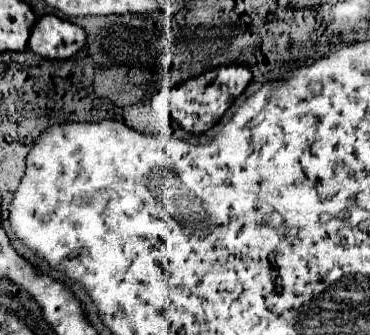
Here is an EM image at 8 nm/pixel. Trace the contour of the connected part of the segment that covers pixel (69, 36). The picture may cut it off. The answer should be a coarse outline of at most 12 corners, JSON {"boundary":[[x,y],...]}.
{"boundary":[[42,16],[28,48],[44,58],[72,58],[86,42],[80,26]]}

